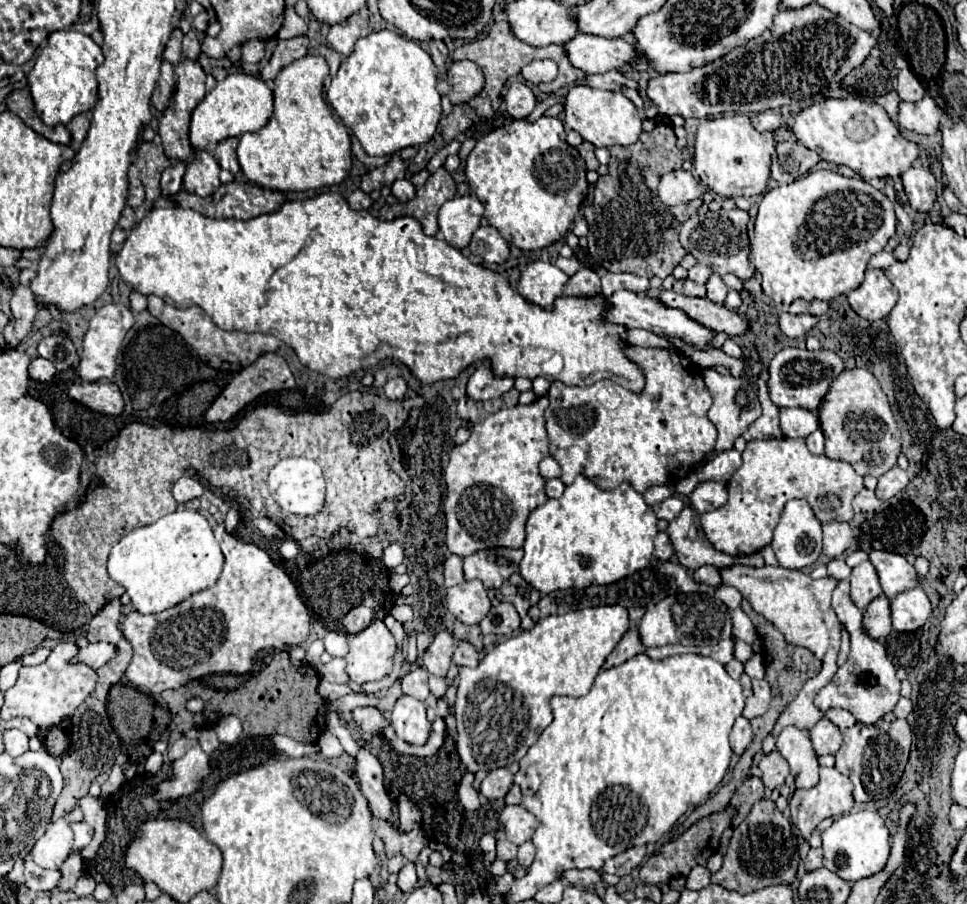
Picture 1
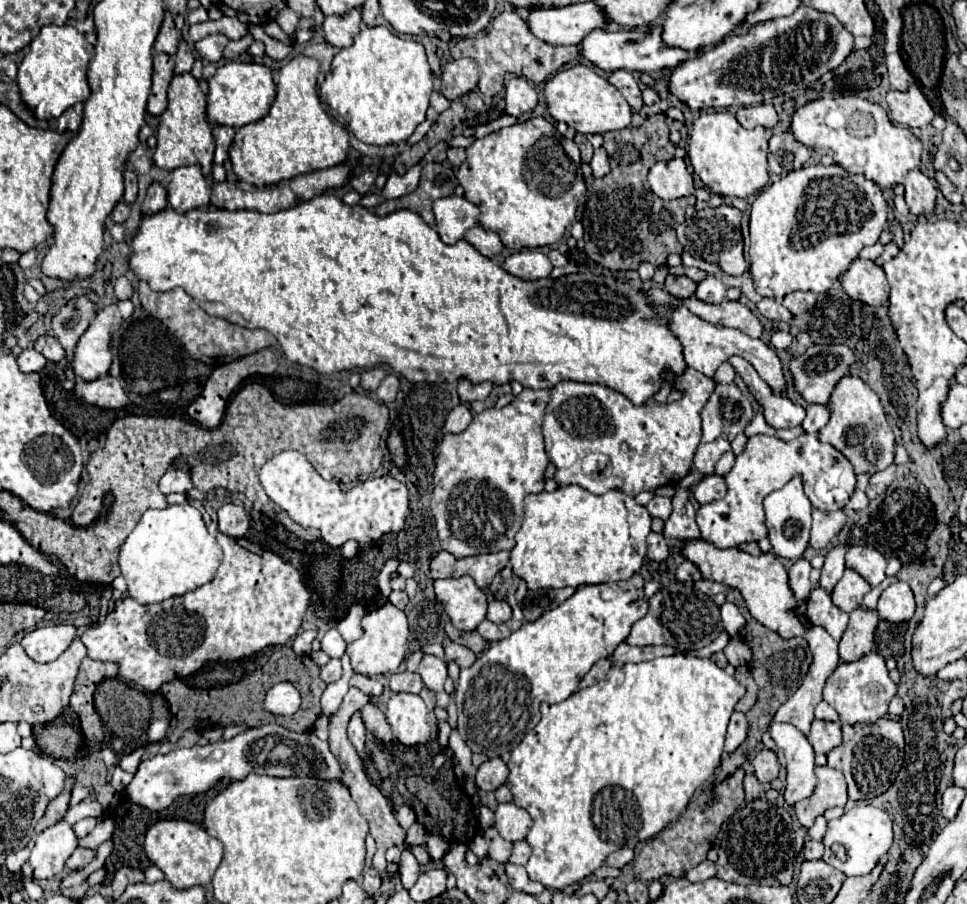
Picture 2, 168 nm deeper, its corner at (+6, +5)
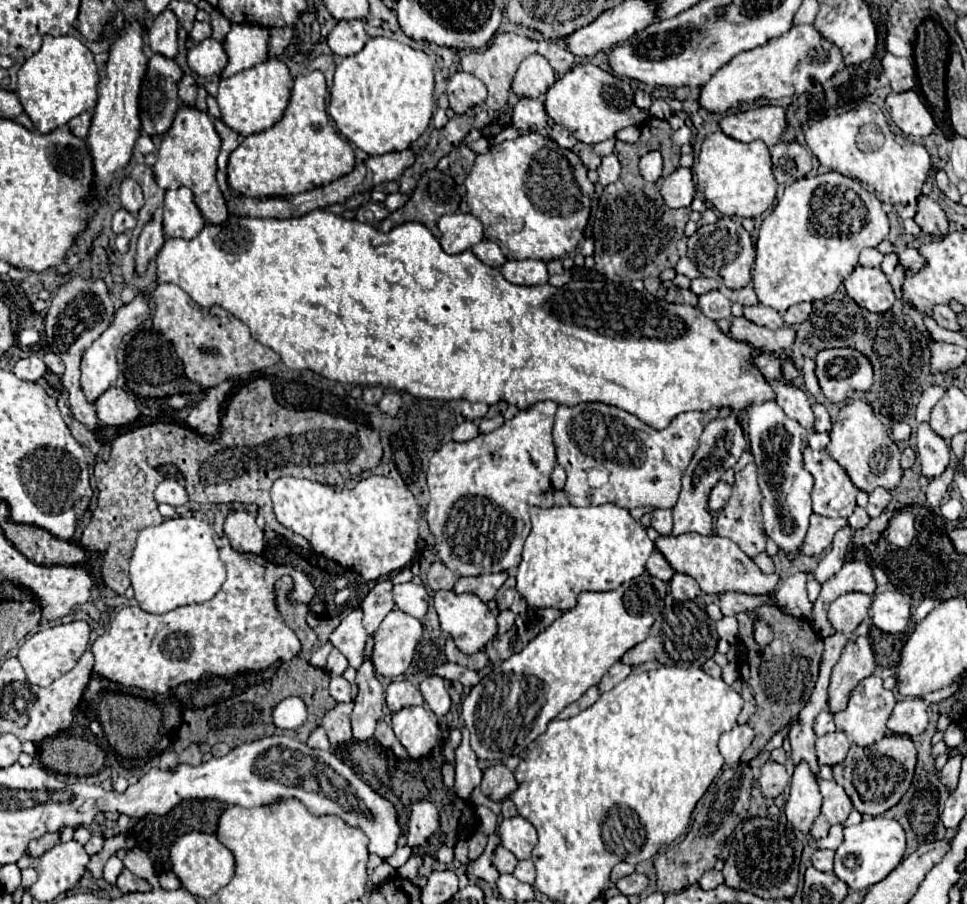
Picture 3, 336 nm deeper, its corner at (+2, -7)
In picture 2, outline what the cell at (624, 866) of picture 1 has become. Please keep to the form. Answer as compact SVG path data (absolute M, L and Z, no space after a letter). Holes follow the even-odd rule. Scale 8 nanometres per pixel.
M623 847L623 849L615 851L615 853L611 853L611 855L607 857L605 865L609 865L609 867L619 867L619 869L621 869L621 867L625 867L631 859L633 859L633 849Z

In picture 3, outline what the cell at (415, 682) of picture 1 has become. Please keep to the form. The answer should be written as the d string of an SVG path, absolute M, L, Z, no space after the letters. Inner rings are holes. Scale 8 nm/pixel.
M393 681L387 687L387 705L391 711L399 711L403 707L411 707L411 705L423 705L425 699L419 691L419 687L415 687L409 681Z

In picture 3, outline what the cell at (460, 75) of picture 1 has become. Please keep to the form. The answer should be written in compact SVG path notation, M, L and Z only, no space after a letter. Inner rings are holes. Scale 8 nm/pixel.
M459 71L447 83L447 97L449 107L461 115L467 113L471 107L483 103L487 97L487 89L475 75Z

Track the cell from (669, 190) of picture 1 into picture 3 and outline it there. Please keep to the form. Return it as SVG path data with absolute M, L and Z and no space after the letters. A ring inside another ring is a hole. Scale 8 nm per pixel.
M675 169L663 183L661 183L661 197L671 209L689 207L695 195L695 185L691 179L691 169Z

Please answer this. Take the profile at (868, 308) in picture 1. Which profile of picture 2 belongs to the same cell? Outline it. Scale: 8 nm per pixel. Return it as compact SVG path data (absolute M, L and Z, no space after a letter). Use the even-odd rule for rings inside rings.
M867 259L853 261L853 265L843 273L841 285L849 297L873 307L883 305L889 299L889 283L883 269Z

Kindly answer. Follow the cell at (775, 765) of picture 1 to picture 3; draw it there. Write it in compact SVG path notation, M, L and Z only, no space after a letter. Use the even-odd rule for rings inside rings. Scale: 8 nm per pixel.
M767 761L763 767L761 767L761 777L759 777L759 789L765 797L769 799L775 799L777 795L783 793L783 789L787 787L787 771L781 763L775 763L775 761Z

